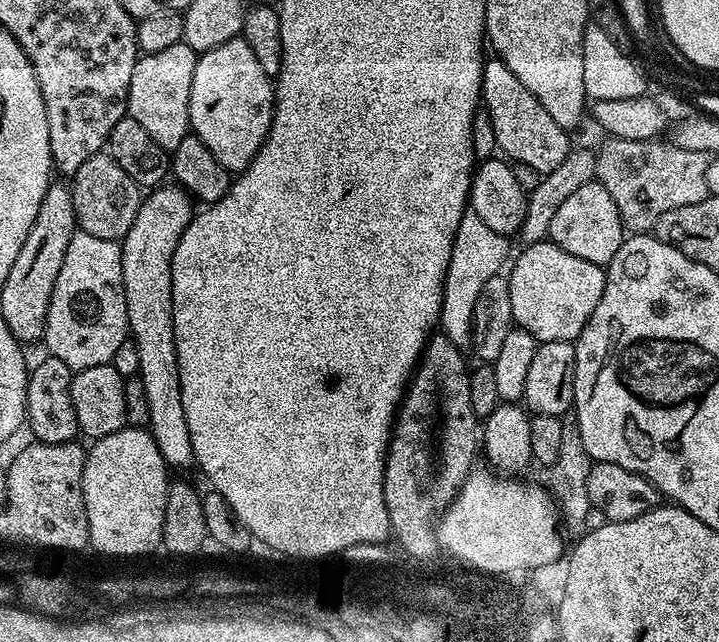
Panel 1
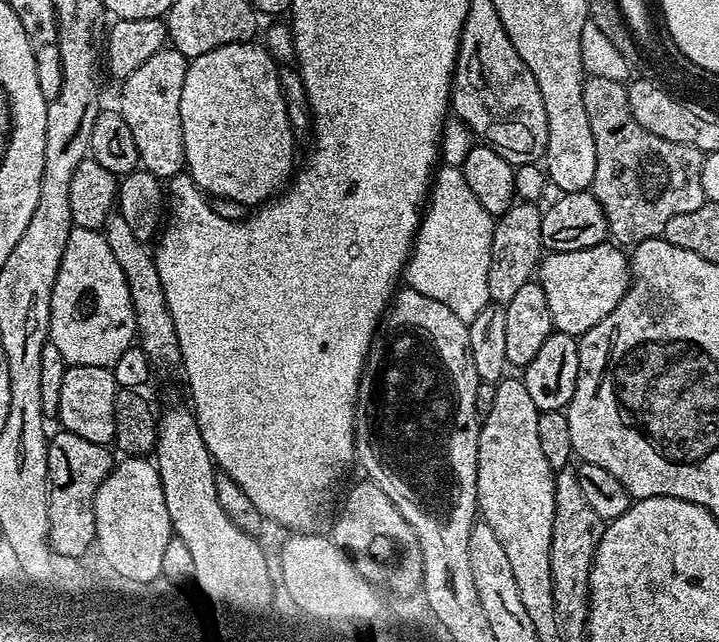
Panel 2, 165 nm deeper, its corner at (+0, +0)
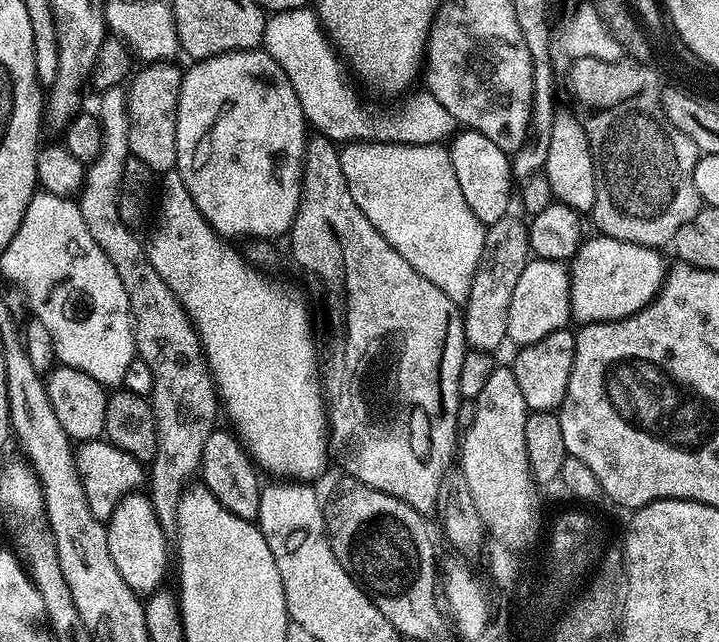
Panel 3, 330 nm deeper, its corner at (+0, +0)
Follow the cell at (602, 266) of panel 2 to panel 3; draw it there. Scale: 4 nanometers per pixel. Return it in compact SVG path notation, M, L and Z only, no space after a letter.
M592 234L570 261L572 314L581 325L625 320L655 300L664 287L666 264L655 248L622 242L618 238Z

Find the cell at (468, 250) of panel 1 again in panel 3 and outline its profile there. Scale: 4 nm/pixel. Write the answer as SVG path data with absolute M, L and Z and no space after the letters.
M348 142L339 149L339 153L342 174L346 174L346 186L350 186L350 198L354 198L354 202L358 202L358 210L362 210L362 214L366 214L366 218L370 218L374 230L378 230L378 234L382 234L382 238L386 238L386 242L390 242L390 246L394 246L394 250L398 250L398 254L402 254L402 258L406 258L406 262L410 262L410 266L414 266L414 270L418 270L418 274L422 274L422 278L434 282L434 286L438 286L438 290L442 290L442 294L446 294L446 298L450 298L457 306L464 305L470 294L470 282L474 282L474 274L478 270L478 262L482 258L486 225L478 218L474 218L474 210L470 210L470 206L466 206L466 198L462 195L462 186L458 186L458 174L454 174L454 162L450 158L448 148L440 144Z

